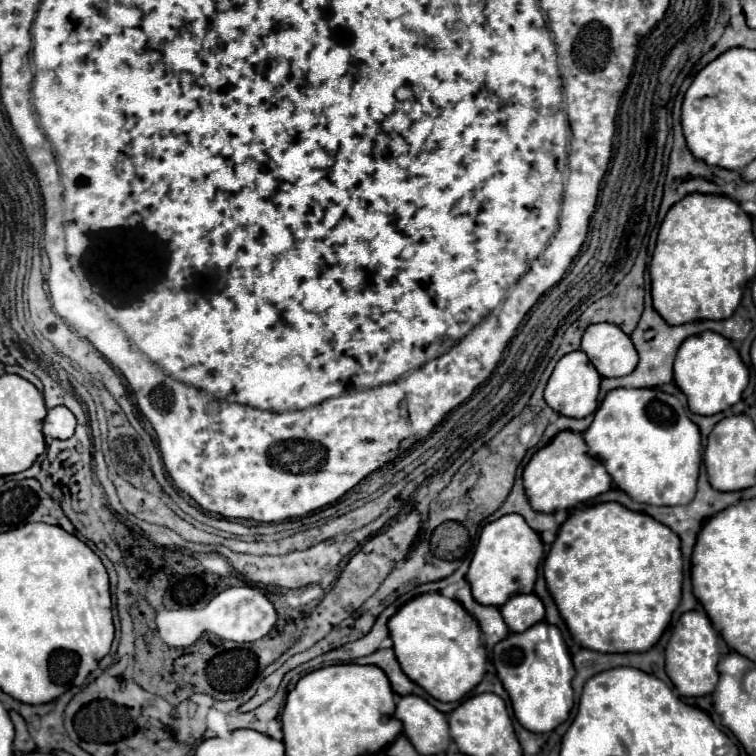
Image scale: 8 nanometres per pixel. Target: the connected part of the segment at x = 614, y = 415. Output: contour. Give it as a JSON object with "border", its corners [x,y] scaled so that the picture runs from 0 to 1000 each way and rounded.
{"border":[[[824,512],[806,517],[771,578],[779,602],[800,615],[813,642],[835,660],[858,668],[909,668],[917,663],[927,612],[927,575],[896,525],[869,515]]]}

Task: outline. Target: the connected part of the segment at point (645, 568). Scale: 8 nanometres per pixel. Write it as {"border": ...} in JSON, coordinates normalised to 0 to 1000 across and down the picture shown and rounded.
{"border":[[[813,663],[758,676],[742,694],[718,747],[724,779],[729,782],[758,845],[774,858],[795,864],[856,861],[872,848],[901,795],[901,755],[903,739],[898,710],[864,684],[840,679]]]}

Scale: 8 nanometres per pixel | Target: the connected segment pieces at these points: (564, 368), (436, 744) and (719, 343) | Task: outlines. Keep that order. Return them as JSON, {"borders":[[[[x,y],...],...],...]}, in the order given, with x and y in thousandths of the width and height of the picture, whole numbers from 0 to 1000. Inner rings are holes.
{"borders":[[[[758,464],[742,472],[739,480],[734,483],[726,507],[721,512],[721,530],[729,541],[734,541],[747,552],[763,552],[763,554],[776,552],[790,541],[792,507],[795,507],[795,496],[787,491],[787,485],[782,485],[776,470],[771,464]]],[[[536,919],[525,930],[522,948],[533,956],[536,972],[557,999],[578,999],[591,991],[597,975],[583,940],[552,919]]],[[[930,438],[925,443],[909,446],[893,475],[893,507],[906,520],[911,541],[925,549],[946,549],[951,544],[967,541],[991,507],[991,488],[980,478],[975,462],[967,451],[946,438]]]]}

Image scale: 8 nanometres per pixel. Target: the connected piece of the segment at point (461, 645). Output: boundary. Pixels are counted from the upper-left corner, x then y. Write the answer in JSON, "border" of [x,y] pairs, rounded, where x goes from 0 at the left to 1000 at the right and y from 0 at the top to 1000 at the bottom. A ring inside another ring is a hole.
{"border":[[[562,784],[541,798],[536,798],[517,819],[515,819],[515,840],[520,845],[520,861],[533,882],[533,890],[557,906],[570,922],[581,927],[607,927],[615,922],[642,893],[644,861],[636,851],[636,835],[628,819],[602,795],[591,792],[583,784]]]}

